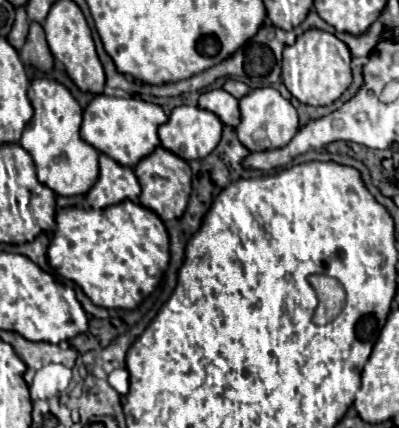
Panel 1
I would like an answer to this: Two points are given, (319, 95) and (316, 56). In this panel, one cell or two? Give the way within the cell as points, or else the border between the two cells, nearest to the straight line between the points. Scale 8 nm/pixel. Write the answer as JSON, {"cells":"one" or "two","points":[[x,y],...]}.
{"cells":"one","points":[[310,75]]}

